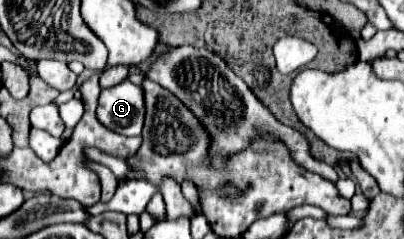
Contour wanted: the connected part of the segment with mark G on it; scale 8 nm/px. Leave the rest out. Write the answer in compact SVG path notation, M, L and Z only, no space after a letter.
M129 80L121 84L101 90L97 120L123 136L139 136L143 128L143 90Z

